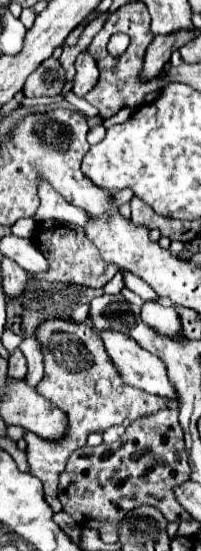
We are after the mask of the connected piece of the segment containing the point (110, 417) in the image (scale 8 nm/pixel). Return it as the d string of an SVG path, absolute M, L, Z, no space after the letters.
M45 320L35 330L35 338L43 348L43 362L45 362L45 376L37 384L37 392L47 398L53 406L61 408L67 416L67 430L61 438L47 440L33 432L25 432L27 442L27 460L29 460L29 474L37 476L43 482L45 500L49 506L59 512L61 502L57 500L57 478L65 468L69 454L81 446L93 432L105 432L109 426L123 424L125 420L135 422L139 418L147 418L161 408L167 408L169 398L153 396L143 390L125 386L109 362L105 348L101 346L101 338L97 338L95 328L87 322L73 322L73 320Z

